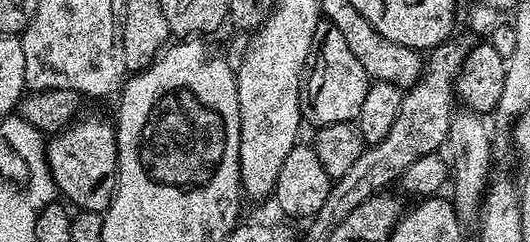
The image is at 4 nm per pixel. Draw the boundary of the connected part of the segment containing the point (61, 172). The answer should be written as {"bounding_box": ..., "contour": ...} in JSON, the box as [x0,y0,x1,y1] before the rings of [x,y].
{"bounding_box":[45,115,117,213],"contour":[[[78,115],[48,141],[45,158],[49,162],[49,172],[53,175],[54,186],[62,197],[66,196],[64,199],[74,209],[104,213],[109,207],[113,191],[117,189],[117,133],[110,121],[108,124],[101,116]]]}

